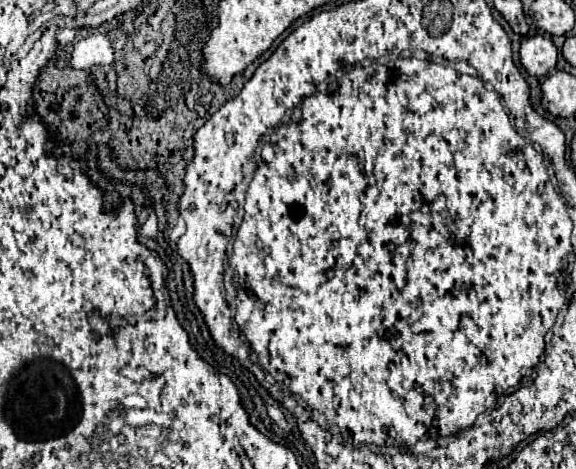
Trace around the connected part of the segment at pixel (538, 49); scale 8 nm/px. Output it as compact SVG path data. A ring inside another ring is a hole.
M536 35L522 41L520 63L528 71L528 75L542 77L550 73L556 67L556 59L558 59L558 51L548 37Z

